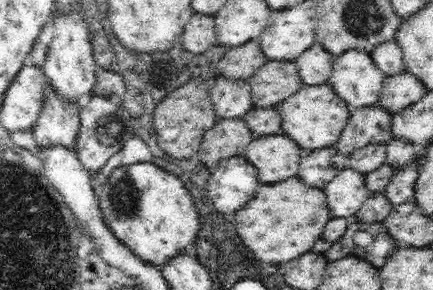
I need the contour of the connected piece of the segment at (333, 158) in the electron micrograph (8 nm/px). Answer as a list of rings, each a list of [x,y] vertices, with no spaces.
[[[334,146],[312,151],[308,155],[301,153],[299,163],[297,178],[304,181],[304,185],[318,189],[324,189],[329,181],[345,169],[342,155]]]

